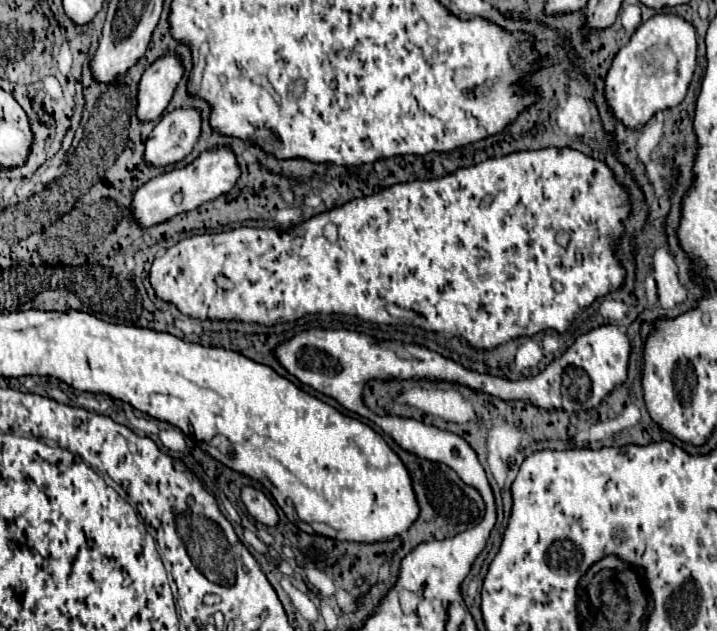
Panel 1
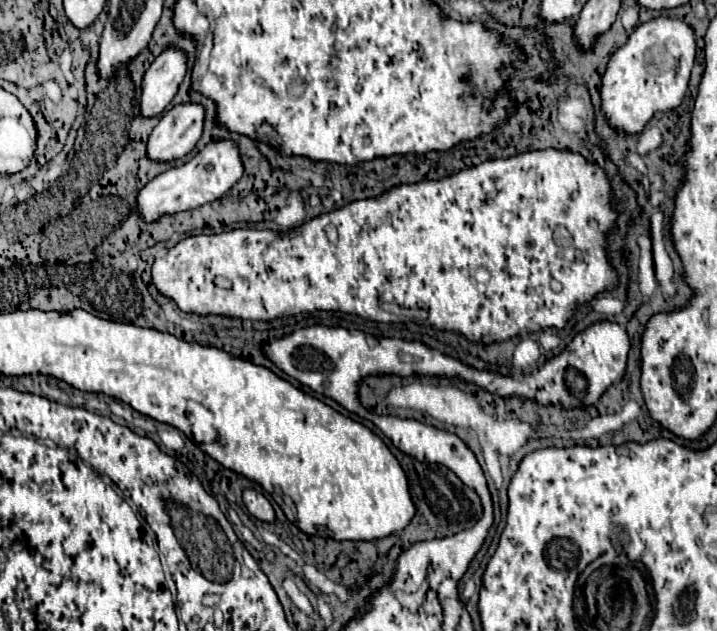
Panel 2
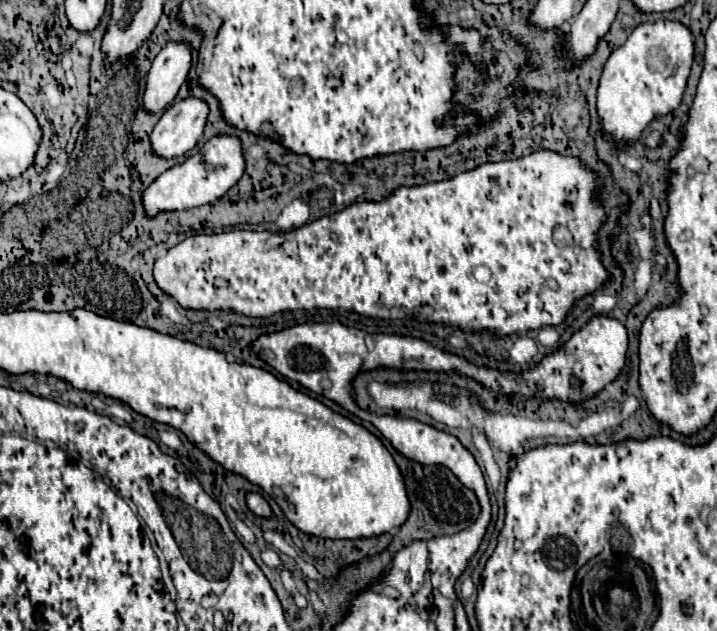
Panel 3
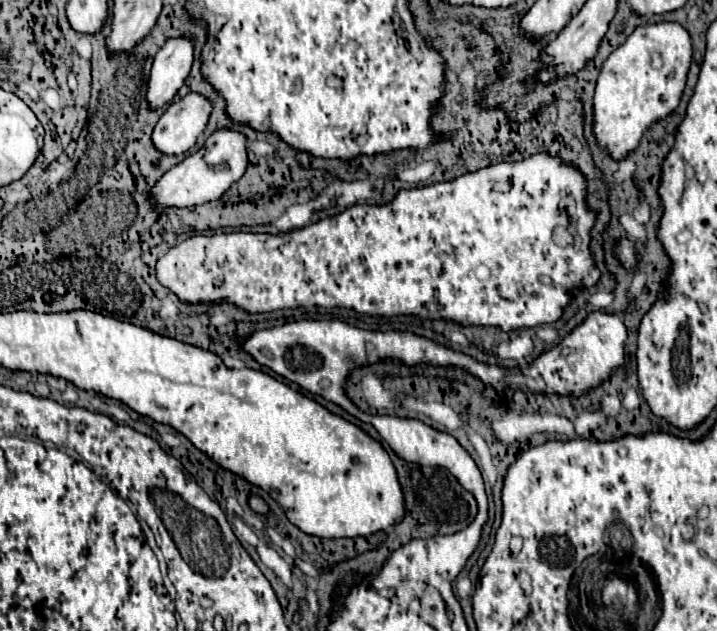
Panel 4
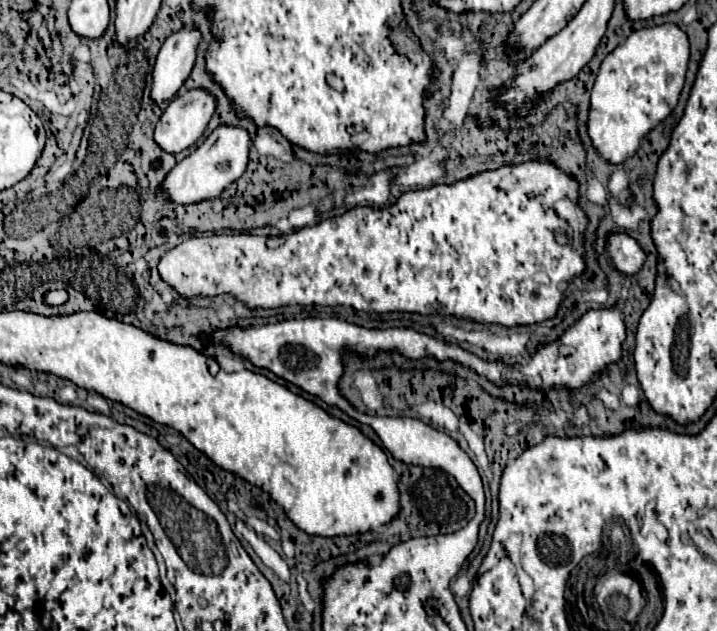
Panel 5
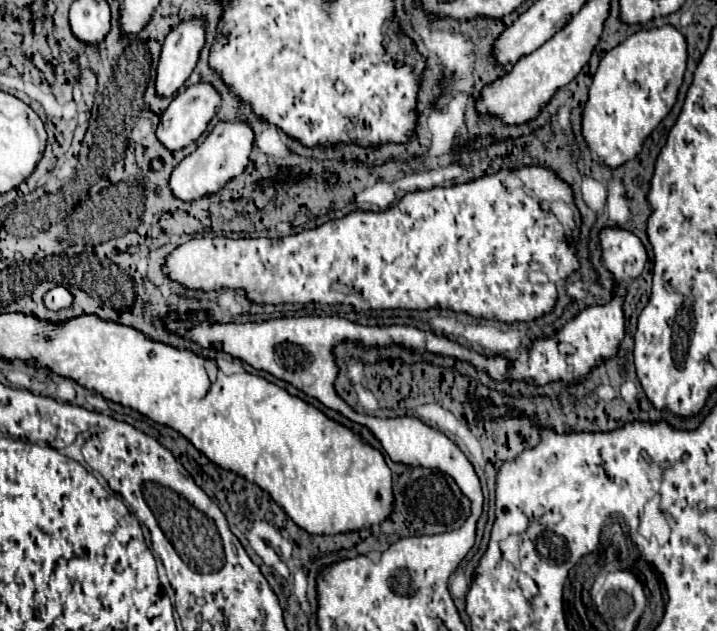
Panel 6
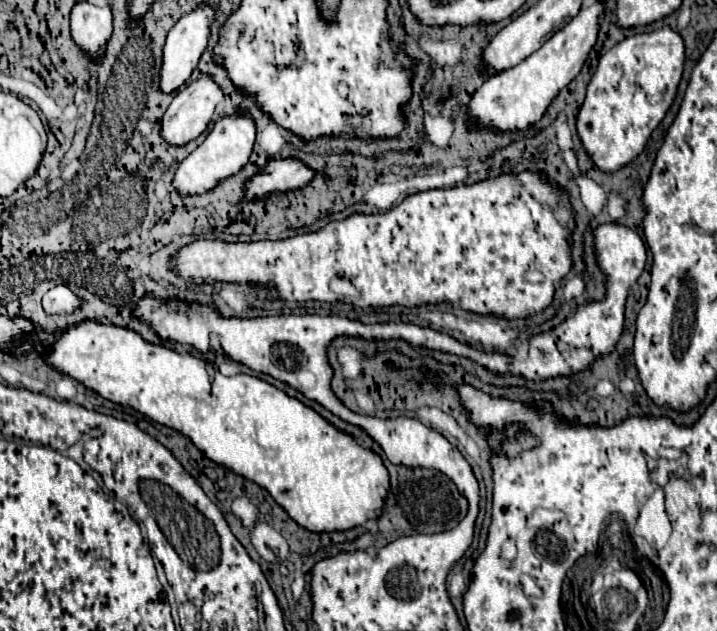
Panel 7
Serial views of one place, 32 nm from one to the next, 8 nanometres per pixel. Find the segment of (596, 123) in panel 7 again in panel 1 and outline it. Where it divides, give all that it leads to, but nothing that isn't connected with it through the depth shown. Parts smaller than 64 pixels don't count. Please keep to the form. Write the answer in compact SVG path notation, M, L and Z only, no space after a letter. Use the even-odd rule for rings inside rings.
M654 14L638 26L630 42L616 54L606 76L606 98L614 116L628 128L640 128L658 110L678 106L696 68L696 28L676 14Z

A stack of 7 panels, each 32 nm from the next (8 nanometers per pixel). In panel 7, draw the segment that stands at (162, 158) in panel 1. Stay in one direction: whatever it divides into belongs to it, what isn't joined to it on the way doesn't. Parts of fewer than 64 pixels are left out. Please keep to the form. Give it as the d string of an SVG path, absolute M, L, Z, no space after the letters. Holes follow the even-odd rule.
M200 76L198 80L190 82L188 86L184 86L172 100L172 104L168 106L168 110L164 112L162 118L162 126L160 126L160 136L164 138L166 144L170 146L184 146L190 140L196 140L206 128L208 122L214 118L216 106L224 100L222 90L216 86L216 82L212 82L210 76Z

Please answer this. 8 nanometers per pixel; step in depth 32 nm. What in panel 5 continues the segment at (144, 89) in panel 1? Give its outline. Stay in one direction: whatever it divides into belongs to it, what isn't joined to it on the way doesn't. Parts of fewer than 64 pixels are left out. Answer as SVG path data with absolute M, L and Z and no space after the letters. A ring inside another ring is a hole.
M182 28L180 32L166 38L152 70L150 98L156 104L172 100L184 84L184 80L190 76L196 60L198 42L200 32L190 28Z

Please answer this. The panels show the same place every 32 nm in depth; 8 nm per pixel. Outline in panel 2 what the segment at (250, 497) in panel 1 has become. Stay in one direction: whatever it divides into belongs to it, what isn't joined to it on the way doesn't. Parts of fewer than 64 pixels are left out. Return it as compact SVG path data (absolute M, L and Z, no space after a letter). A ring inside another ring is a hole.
M244 490L242 500L244 500L244 504L246 504L246 508L248 508L248 512L250 512L252 516L256 516L256 518L262 520L262 522L274 522L274 518L276 518L274 508L272 508L272 504L264 498L264 494L260 494L260 492L256 492L256 490Z

